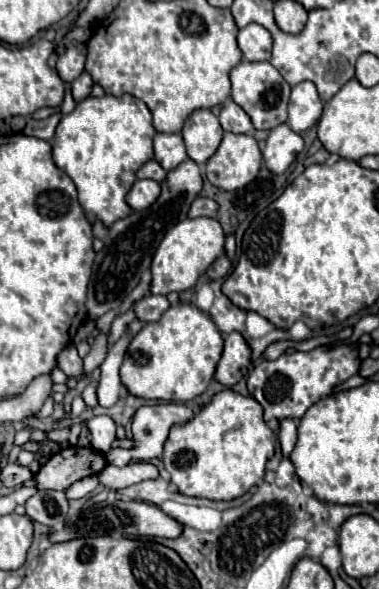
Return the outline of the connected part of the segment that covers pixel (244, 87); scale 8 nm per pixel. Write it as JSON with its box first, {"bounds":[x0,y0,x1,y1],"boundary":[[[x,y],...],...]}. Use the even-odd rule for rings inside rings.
{"bounds":[231,62,291,130],"boundary":[[[241,62],[231,70],[233,100],[249,114],[257,130],[271,130],[287,120],[287,102],[291,86],[283,80],[279,70],[269,62]]]}

